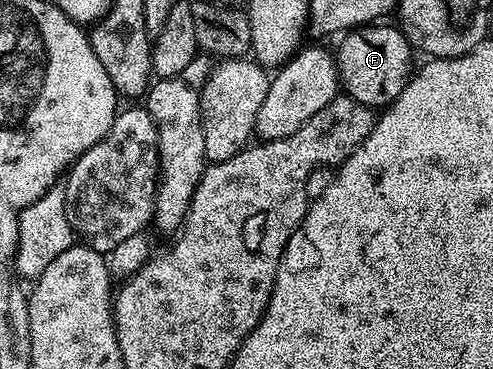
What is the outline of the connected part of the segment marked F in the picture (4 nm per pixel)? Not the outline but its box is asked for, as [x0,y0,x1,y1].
[335,24,411,108]

